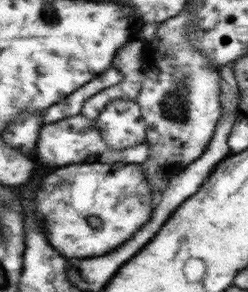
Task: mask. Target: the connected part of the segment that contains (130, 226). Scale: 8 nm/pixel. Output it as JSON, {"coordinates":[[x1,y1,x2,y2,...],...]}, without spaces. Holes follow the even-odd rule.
{"coordinates":[[77,163,61,167,41,181,37,215,41,215,49,243,65,257,101,257,147,224,157,199,140,164],[89,217,97,217,99,225,93,227]]}

